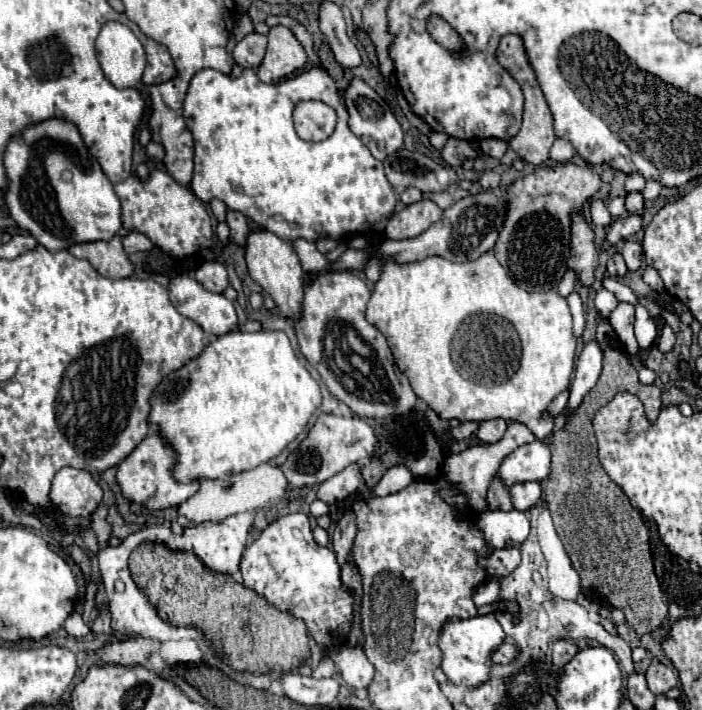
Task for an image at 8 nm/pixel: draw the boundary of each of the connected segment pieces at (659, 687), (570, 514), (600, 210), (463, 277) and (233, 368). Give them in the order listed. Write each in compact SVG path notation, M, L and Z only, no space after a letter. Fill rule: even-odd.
M651 662L645 676L647 676L649 690L653 694L665 694L673 686L677 686L677 676L675 676L673 668L669 668L669 666L661 664L661 662Z
M613 344L603 348L603 372L597 386L593 386L593 390L585 394L585 402L567 416L565 426L553 432L551 472L541 486L545 488L545 502L553 516L555 530L573 562L573 568L581 576L581 586L599 590L611 606L623 610L627 622L637 634L647 634L667 616L667 602L661 598L661 586L653 570L649 532L641 514L631 506L627 496L623 502L623 490L599 464L597 438L593 430L595 414L607 406L615 394L625 390L641 398L651 422L657 420L663 400L661 388L655 384L641 384L625 350Z
M597 198L591 200L591 218L593 218L593 224L597 224L597 226L607 226L613 220L611 214L607 212L605 204L601 200L597 200Z
M295 240L295 250L297 250L297 256L301 260L301 266L303 270L307 272L319 272L319 270L347 270L347 266L351 270L365 270L369 258L377 256L383 260L383 270L381 270L381 278L379 282L375 284L373 288L373 294L371 294L371 300L367 304L367 322L373 324L389 342L391 346L391 352L393 352L393 358L395 358L395 364L397 368L409 378L409 384L413 386L413 392L425 400L443 420L461 420L461 422L483 422L483 420L491 420L491 418L503 418L503 420L513 420L513 422L521 422L525 424L539 440L543 440L547 434L551 434L553 430L553 422L551 418L545 414L545 408L547 404L557 396L561 394L563 390L569 388L569 382L571 382L571 374L573 374L573 364L575 364L575 350L577 350L577 338L573 336L573 322L571 322L571 310L569 310L569 304L567 300L557 292L557 290L547 290L547 292L525 292L521 290L511 278L509 274L505 274L505 268L497 262L495 254L493 252L485 252L479 260L473 260L473 262L449 262L441 256L429 256L429 258L423 258L423 260L417 260L417 262L409 262L409 264L401 264L401 262L395 262L393 258L387 258L383 254L377 254L373 248L363 248L363 250L347 250L337 262L329 264L327 258L315 248L313 242L309 240ZM515 342L521 342L521 360L519 360L519 368L515 370Z
M233 330L211 342L195 360L189 360L183 368L163 378L151 398L149 422L157 426L161 436L175 448L179 460L173 468L173 476L179 482L203 478L225 482L233 474L249 472L279 456L305 430L319 406L319 384L299 362L285 332Z

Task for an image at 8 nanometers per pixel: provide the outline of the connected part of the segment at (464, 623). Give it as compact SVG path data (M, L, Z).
M493 614L475 616L467 620L449 620L439 634L439 648L443 652L441 670L453 684L477 686L489 678L489 654L503 642L505 632Z

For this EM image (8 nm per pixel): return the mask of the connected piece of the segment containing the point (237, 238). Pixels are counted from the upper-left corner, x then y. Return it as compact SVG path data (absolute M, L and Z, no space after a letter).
M227 210L227 220L225 220L231 228L231 238L235 244L243 246L245 244L245 236L249 232L249 224L247 224L247 218L237 212L237 210Z

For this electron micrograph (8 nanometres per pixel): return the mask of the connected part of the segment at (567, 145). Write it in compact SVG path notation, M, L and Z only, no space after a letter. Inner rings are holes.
M557 138L551 146L551 160L555 162L567 162L575 156L575 150L573 150L573 144L569 140L563 140L563 138Z

